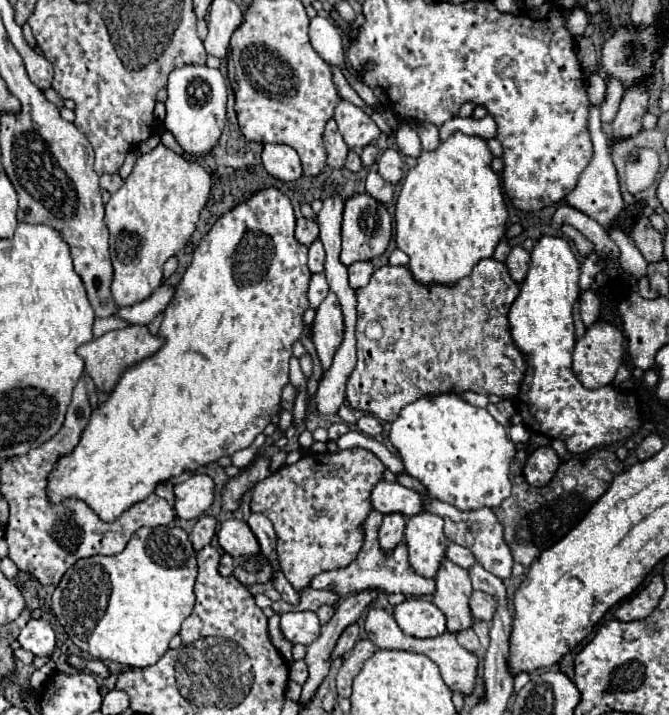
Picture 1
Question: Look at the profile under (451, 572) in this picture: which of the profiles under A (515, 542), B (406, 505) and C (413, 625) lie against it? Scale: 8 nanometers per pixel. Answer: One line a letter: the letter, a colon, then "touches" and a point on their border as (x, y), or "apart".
A: apart
B: apart
C: touches (443, 614)

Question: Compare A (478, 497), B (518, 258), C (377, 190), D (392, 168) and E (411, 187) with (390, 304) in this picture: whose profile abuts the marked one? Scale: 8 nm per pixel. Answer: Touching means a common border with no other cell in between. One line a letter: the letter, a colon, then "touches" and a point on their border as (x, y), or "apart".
A: touches (422, 397)
B: touches (510, 275)
C: apart
D: apart
E: touches (444, 283)

